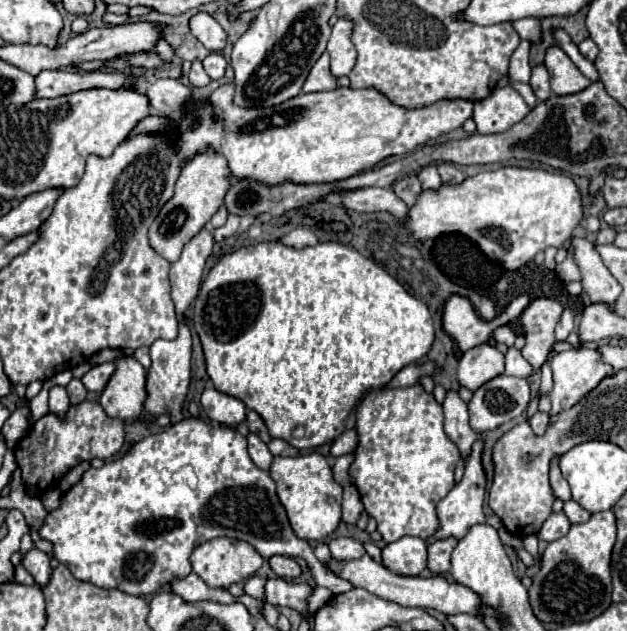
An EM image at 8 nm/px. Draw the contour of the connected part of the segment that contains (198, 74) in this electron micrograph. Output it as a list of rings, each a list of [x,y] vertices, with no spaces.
[[[194,60],[192,62],[192,70],[190,70],[190,76],[188,78],[190,78],[190,84],[192,86],[206,86],[210,82],[210,76],[204,72],[200,60]]]

